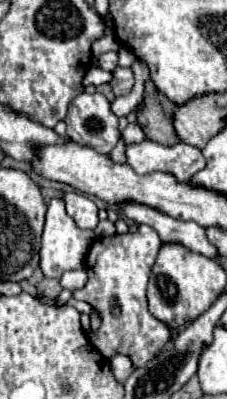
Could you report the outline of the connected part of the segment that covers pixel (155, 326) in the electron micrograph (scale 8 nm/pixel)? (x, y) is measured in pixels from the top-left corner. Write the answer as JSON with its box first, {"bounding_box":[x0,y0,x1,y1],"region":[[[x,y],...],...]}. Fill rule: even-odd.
{"bounding_box":[74,225,170,367],"region":[[[140,225],[136,233],[116,233],[112,237],[100,237],[94,241],[86,271],[88,271],[88,285],[74,291],[76,299],[88,301],[92,307],[100,311],[100,331],[92,333],[94,347],[106,357],[114,357],[116,353],[124,353],[132,357],[134,367],[144,367],[150,359],[156,357],[156,353],[164,347],[164,343],[170,339],[170,329],[166,323],[156,319],[148,311],[146,303],[146,283],[148,273],[156,261],[156,253],[160,249],[162,241],[158,233],[148,227]],[[112,303],[120,309],[118,315],[112,315]]]}

